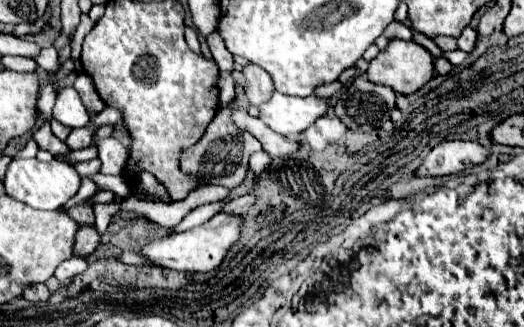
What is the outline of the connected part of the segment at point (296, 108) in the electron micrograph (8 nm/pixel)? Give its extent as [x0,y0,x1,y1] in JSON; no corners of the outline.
[260,91,326,137]

